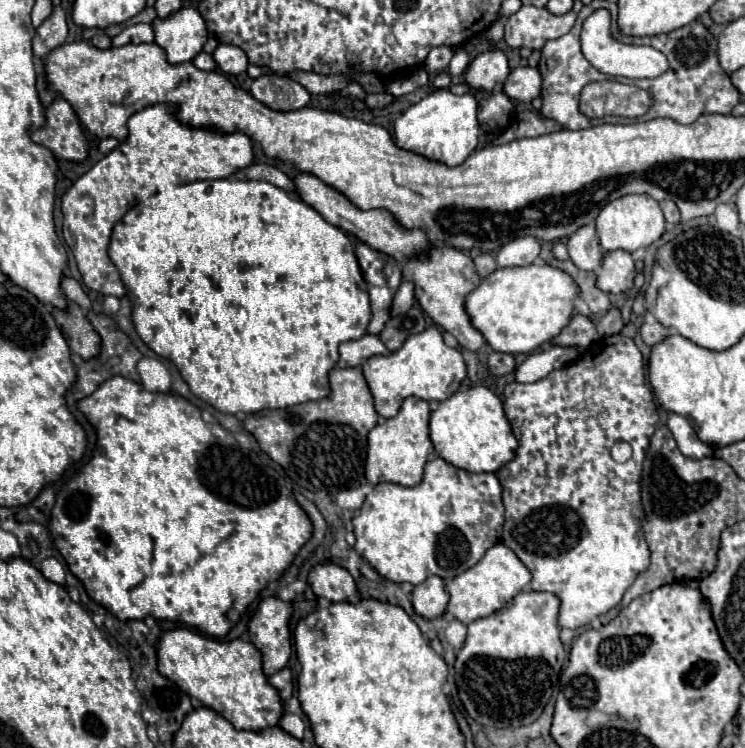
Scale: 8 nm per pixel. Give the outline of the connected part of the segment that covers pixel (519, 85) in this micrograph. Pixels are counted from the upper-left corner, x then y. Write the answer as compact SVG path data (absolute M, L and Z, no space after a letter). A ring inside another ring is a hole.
M531 66L511 70L505 80L505 86L503 86L505 94L511 100L525 102L525 104L529 104L541 96L539 88L541 88L541 74L537 68L531 68Z

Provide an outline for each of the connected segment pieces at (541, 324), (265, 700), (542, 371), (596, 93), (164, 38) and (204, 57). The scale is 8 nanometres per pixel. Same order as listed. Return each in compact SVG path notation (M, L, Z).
M515 266L515 268L497 268L491 272L487 278L481 280L481 284L469 292L465 300L465 310L469 314L469 320L475 330L479 330L485 338L485 342L497 350L497 352L507 352L507 354L527 354L533 352L535 348L543 346L549 342L553 336L557 336L569 322L575 306L573 300L577 298L577 286L571 280L569 274L553 268L553 266Z
M191 628L165 630L157 642L159 674L175 682L191 698L219 712L237 730L263 730L277 726L283 704L277 690L261 670L261 652L241 638L217 640Z
M547 346L537 354L531 354L523 360L515 370L517 382L537 382L545 378L555 368L563 368L569 364L569 348L563 346Z
M615 80L591 82L581 92L581 112L591 118L643 116L651 106L649 92Z
M183 6L167 20L155 18L151 26L155 32L155 44L167 52L171 64L193 60L207 42L205 20L193 6Z
M201 52L201 54L193 60L193 64L195 64L199 70L215 70L215 68L217 68L213 56L207 54L207 52Z

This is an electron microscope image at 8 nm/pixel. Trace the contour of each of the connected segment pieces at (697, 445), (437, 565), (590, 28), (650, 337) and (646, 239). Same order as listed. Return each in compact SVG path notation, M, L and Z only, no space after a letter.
M669 414L669 420L667 420L667 428L673 432L675 440L677 440L677 446L679 450L689 456L689 458L705 458L705 456L711 456L713 454L713 448L703 444L695 430L691 428L689 420L679 416L679 414Z
M433 456L425 464L423 480L417 486L405 488L391 482L381 482L365 498L361 510L353 518L353 534L357 538L355 552L363 556L383 578L391 582L409 582L421 584L427 576L439 576L443 580L455 578L473 564L477 564L487 548L501 542L503 532L503 504L501 504L501 484L495 474L483 472L473 474L461 468L451 466L439 456Z
M595 10L585 22L583 22L583 32L581 32L581 48L583 56L599 70L611 76L625 76L625 78L655 78L667 70L667 58L651 48L651 46L635 46L635 44L625 44L619 42L611 34L611 14L607 10Z
M645 322L645 324L641 326L639 334L641 334L641 338L643 338L643 342L645 342L647 346L653 346L653 344L661 342L669 332L667 332L667 328L661 326L659 322Z
M627 194L609 202L597 216L597 236L603 250L625 250L633 252L637 248L647 248L665 232L665 218L659 202L647 194Z

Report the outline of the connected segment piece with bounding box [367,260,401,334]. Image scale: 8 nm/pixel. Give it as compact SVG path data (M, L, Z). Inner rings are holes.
M391 260L391 264L393 264L393 274L389 282L385 286L369 286L369 298L371 298L371 322L367 326L369 334L379 334L383 330L385 322L389 320L389 308L391 308L393 294L397 292L401 284L399 264L395 260Z

